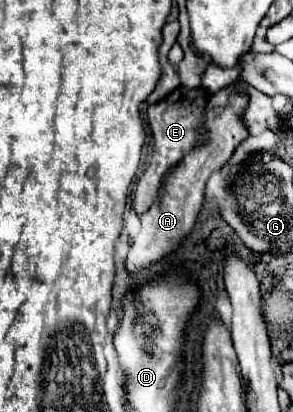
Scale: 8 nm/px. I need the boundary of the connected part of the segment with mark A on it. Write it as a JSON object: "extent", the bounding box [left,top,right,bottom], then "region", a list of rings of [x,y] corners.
{"extent":[126,87,250,271],"region":[[[226,87],[214,95],[210,95],[206,109],[204,109],[204,123],[202,123],[202,131],[206,131],[206,135],[202,137],[200,143],[194,145],[194,149],[190,153],[186,153],[182,157],[182,161],[178,161],[162,179],[158,197],[154,201],[154,205],[142,215],[142,229],[138,233],[138,237],[134,239],[134,245],[128,253],[128,261],[126,267],[130,271],[138,271],[148,267],[150,263],[160,261],[164,255],[168,255],[170,251],[174,251],[180,243],[182,237],[188,235],[188,231],[192,229],[192,225],[196,223],[196,217],[200,213],[202,201],[204,201],[204,187],[208,177],[212,175],[214,169],[224,167],[224,163],[232,157],[234,149],[250,135],[246,123],[242,121],[242,113],[248,107],[248,95],[244,91],[238,91],[236,87]]]}

